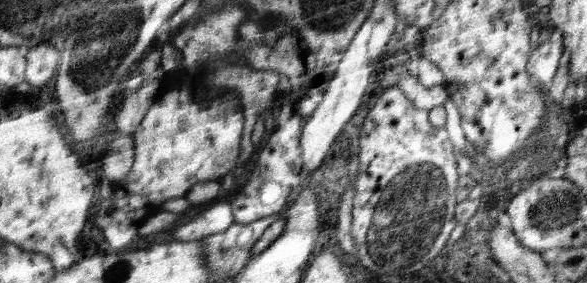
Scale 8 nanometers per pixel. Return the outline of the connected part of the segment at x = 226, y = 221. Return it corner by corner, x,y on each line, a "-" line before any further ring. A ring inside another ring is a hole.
229,203
213,204
195,219
175,230
173,239
179,241
201,240
209,235
221,233
234,224
232,207

